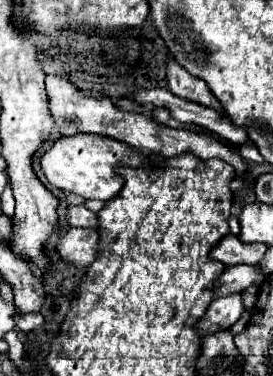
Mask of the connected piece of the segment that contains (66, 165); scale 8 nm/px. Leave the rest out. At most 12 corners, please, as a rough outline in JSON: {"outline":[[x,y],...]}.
{"outline":[[96,134],[58,138],[40,158],[52,186],[106,202],[134,148]]}

